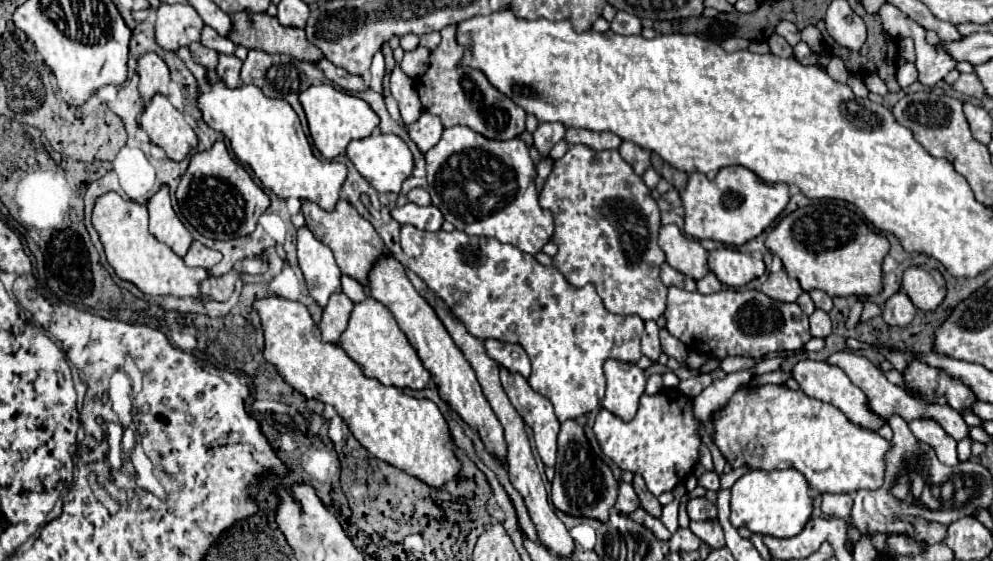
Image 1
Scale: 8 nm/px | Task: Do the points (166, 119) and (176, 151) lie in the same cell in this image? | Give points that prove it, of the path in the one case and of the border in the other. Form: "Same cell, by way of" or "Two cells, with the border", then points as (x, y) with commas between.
Same cell, by way of (180, 139)

